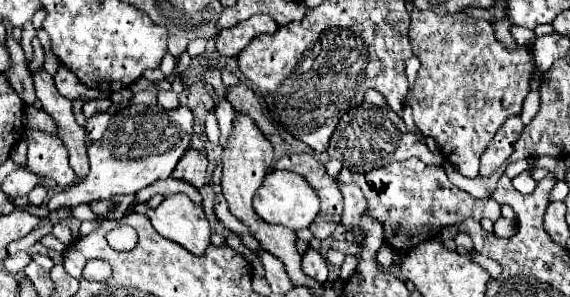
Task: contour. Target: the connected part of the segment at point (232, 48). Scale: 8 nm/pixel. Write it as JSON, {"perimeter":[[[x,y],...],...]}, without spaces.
{"perimeter":[[[251,16],[227,30],[221,30],[217,36],[217,52],[221,56],[237,56],[251,38],[259,34],[273,34],[277,30],[277,22],[269,16]]]}

